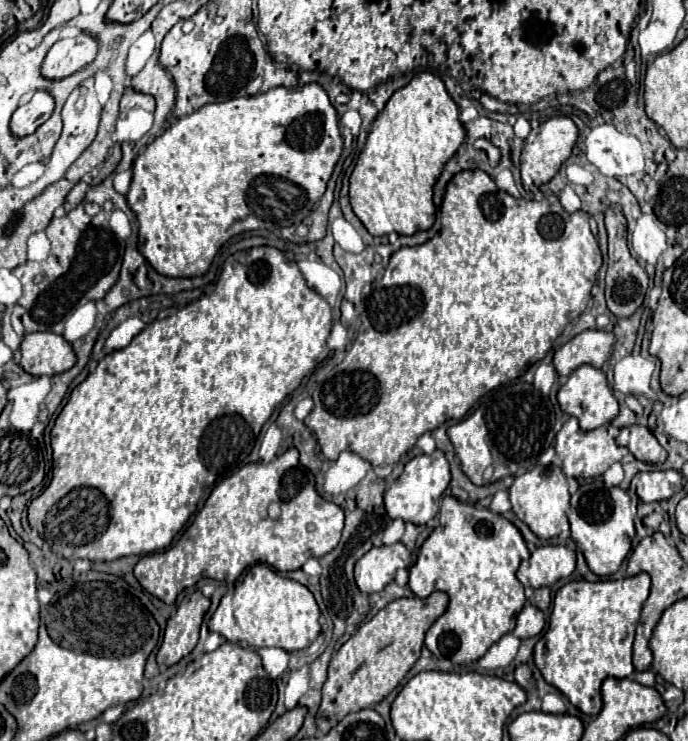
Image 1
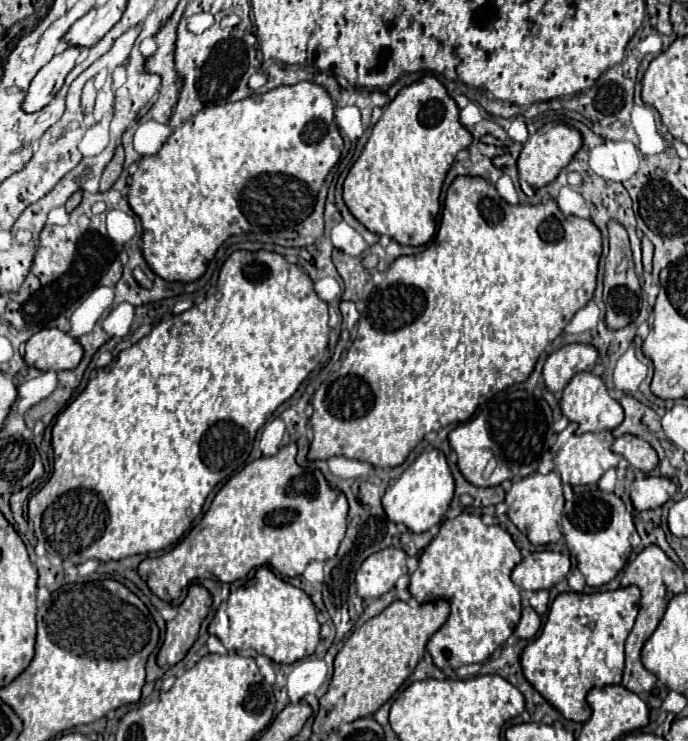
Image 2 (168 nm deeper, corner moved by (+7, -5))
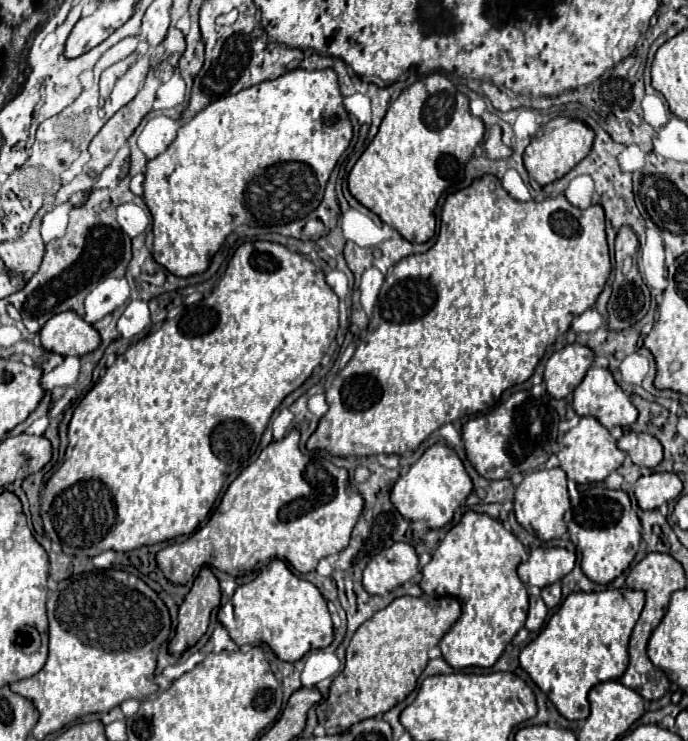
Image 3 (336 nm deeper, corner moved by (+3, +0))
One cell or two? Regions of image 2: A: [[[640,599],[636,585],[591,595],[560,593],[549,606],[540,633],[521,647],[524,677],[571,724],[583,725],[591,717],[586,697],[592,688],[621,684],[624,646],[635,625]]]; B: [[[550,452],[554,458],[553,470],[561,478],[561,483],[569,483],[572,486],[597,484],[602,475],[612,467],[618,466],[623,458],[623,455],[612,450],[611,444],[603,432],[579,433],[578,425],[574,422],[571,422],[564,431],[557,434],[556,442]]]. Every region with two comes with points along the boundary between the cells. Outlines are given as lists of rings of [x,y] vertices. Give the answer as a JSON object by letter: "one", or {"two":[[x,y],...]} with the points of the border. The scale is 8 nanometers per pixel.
{"A":"one","B":"one"}

